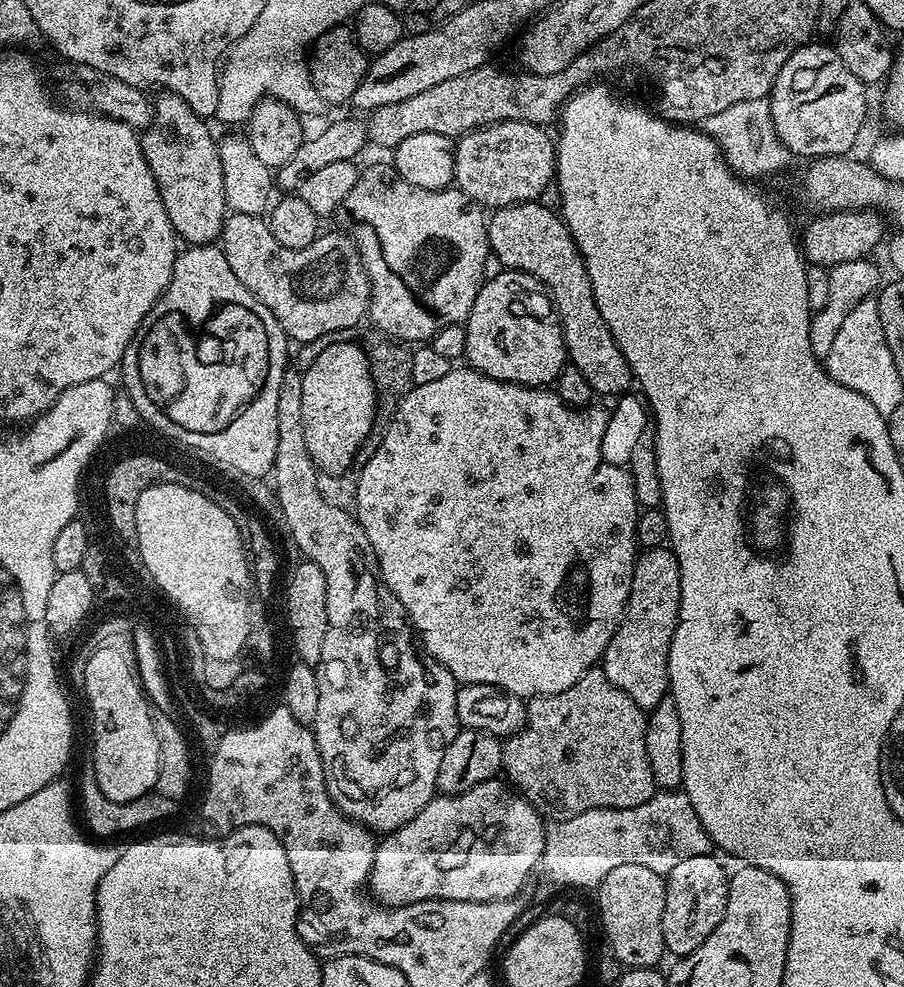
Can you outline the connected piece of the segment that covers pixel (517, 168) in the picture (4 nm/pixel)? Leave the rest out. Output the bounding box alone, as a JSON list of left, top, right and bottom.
[454,122,556,210]

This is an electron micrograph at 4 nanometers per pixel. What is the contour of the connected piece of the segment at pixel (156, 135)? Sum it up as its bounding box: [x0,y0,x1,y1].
[140,92,226,246]

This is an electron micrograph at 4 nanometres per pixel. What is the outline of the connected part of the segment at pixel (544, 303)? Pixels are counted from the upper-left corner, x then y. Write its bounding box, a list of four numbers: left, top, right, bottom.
[464,270,566,388]

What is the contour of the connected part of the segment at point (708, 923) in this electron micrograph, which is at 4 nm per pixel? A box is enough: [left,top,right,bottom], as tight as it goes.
[662,855,729,957]

